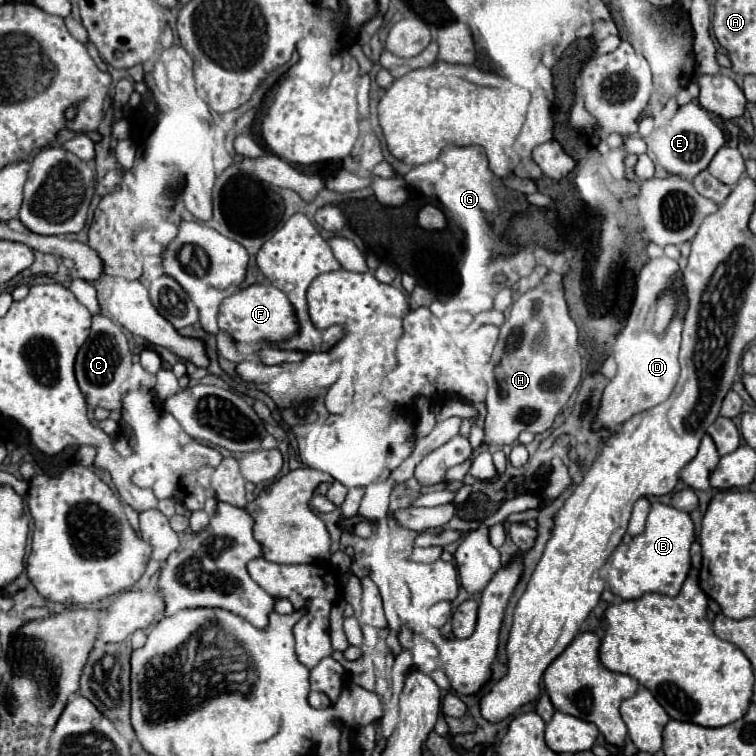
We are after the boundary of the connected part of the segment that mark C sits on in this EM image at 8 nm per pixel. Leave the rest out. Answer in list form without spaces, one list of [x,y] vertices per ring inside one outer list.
[[[104,315],[92,317],[92,331],[88,341],[80,347],[76,355],[76,381],[86,397],[86,403],[90,407],[104,407],[104,409],[118,409],[122,407],[122,395],[120,395],[120,383],[128,377],[132,367],[132,353],[128,347],[128,339],[122,333],[120,325],[116,325],[112,319]]]

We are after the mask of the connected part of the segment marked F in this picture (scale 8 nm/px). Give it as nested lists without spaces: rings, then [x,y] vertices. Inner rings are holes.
[[[254,283],[238,289],[234,295],[226,297],[218,311],[218,327],[232,335],[236,341],[256,343],[256,341],[282,341],[296,333],[296,315],[292,313],[292,303],[286,293],[270,283]]]

